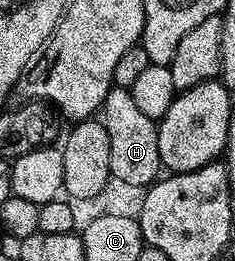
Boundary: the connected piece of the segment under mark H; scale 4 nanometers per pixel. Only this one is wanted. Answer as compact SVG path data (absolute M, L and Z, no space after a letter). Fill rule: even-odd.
M113 86L105 97L99 111L99 121L107 128L111 136L111 178L114 183L122 182L125 186L148 188L157 181L162 173L159 156L159 136L157 122L143 113L135 105L131 92L123 86Z

